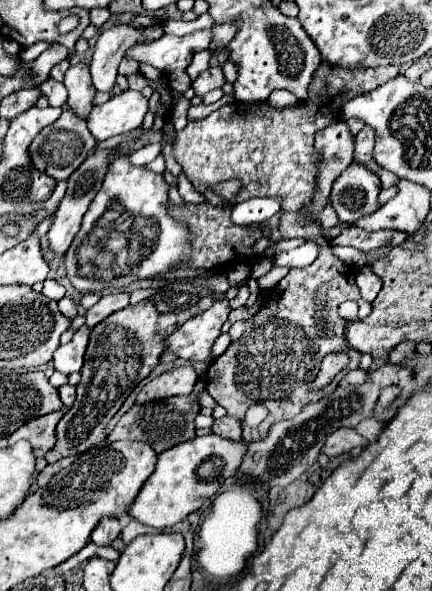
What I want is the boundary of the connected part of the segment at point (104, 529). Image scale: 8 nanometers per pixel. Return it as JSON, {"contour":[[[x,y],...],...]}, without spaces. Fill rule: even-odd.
{"contour":[[[104,518],[100,520],[100,524],[96,524],[96,528],[92,530],[90,540],[98,546],[108,546],[118,534],[120,534],[120,522],[116,518]]]}

